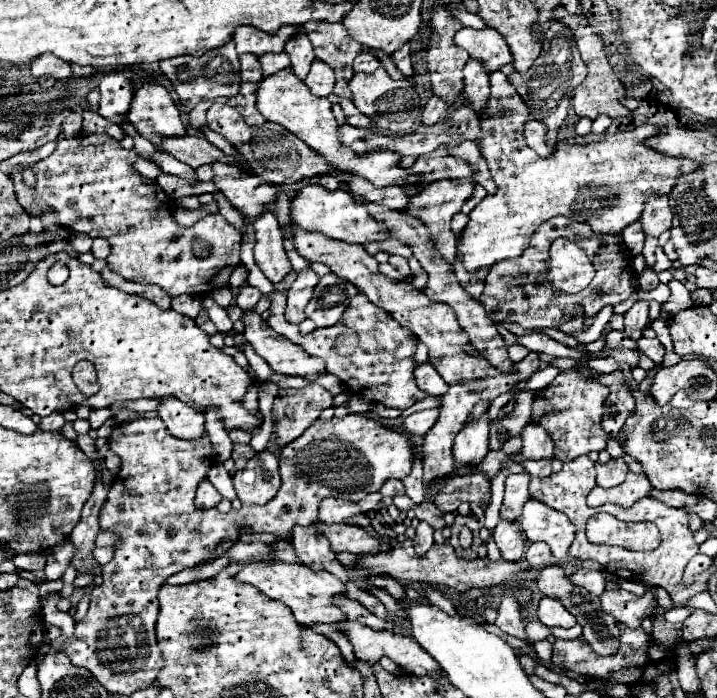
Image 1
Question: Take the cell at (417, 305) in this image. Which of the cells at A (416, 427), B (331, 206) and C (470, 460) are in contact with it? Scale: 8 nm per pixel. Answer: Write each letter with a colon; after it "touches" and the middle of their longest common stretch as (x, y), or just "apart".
A: touches (435, 422)
B: touches (326, 235)
C: touches (452, 445)

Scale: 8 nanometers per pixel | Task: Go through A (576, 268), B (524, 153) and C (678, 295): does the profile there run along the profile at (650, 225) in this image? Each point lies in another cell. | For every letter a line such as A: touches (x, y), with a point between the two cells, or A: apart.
A: apart
B: touches (646, 199)
C: apart

